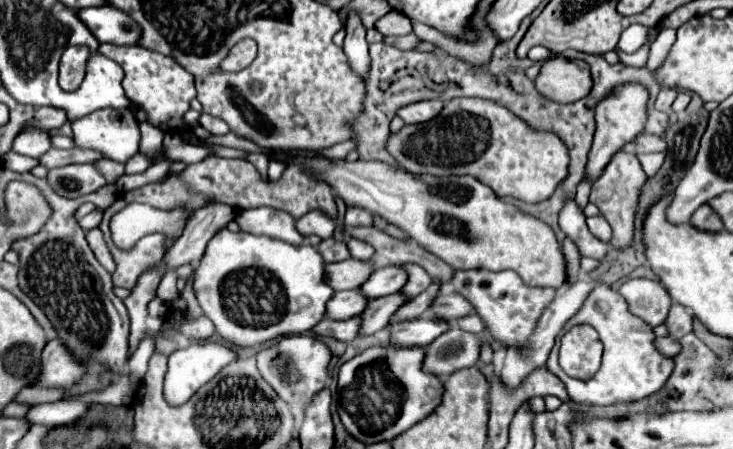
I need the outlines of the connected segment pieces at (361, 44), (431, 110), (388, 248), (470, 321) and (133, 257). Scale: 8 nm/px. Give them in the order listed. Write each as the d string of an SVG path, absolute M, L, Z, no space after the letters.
M350 11L346 17L346 39L344 39L344 51L348 53L348 61L356 73L364 79L364 73L368 73L368 43L366 43L366 27L362 25L362 19L356 11Z
M428 99L428 101L418 101L406 107L398 109L398 115L404 119L404 123L424 123L430 121L440 113L444 103L440 99Z
M344 227L346 239L360 239L370 243L376 249L376 263L378 265L394 265L394 263L418 263L424 267L432 279L440 279L444 283L450 281L454 269L442 263L436 255L420 247L414 239L394 239L376 227Z
M470 313L466 317L458 319L458 327L464 331L474 331L474 333L482 333L484 331L484 323L480 321L478 313Z
M106 209L104 211L104 219L102 219L102 233L104 233L104 241L108 245L108 249L112 251L114 255L114 261L116 261L116 271L112 275L112 281L114 281L114 287L126 287L126 289L132 289L136 287L136 281L142 273L146 273L148 269L154 269L160 265L162 257L164 257L164 235L160 233L152 233L152 235L146 235L142 237L130 251L124 251L124 249L118 249L112 239L110 239L110 215L114 215L116 209Z

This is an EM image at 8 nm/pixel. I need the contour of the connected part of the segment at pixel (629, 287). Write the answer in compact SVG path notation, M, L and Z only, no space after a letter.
M630 279L618 291L628 301L632 313L642 317L648 325L656 327L668 317L672 299L660 281Z

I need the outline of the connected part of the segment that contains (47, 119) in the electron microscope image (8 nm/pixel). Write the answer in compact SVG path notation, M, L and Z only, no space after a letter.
M38 107L36 117L26 127L40 127L40 129L60 129L66 123L66 113L56 107Z

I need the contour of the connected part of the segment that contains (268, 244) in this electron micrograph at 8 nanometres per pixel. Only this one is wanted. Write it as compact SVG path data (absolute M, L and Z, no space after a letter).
M226 227L208 241L206 253L194 273L192 289L220 337L236 347L254 347L276 337L310 331L324 319L326 303L334 295L334 289L326 283L324 259L310 243L304 241L302 245L290 245L270 237L232 233Z

